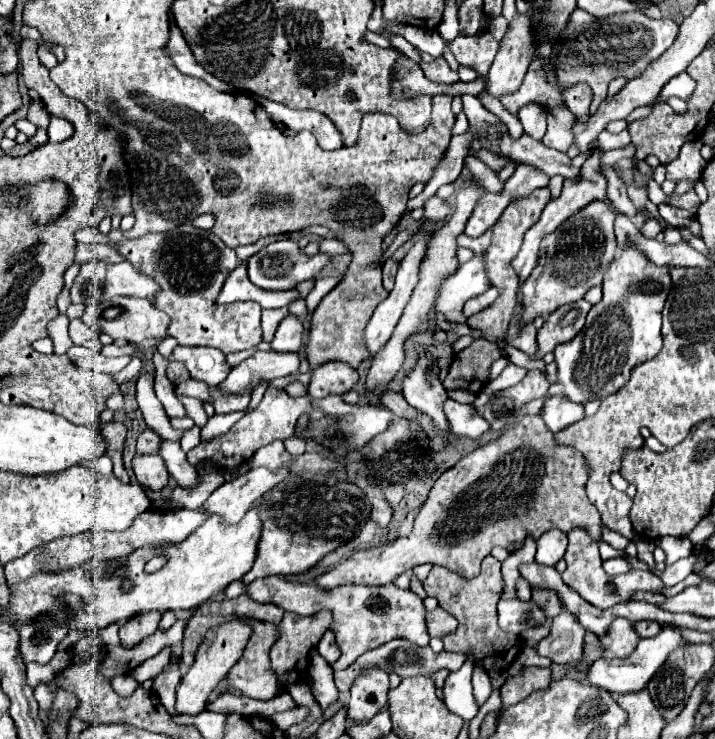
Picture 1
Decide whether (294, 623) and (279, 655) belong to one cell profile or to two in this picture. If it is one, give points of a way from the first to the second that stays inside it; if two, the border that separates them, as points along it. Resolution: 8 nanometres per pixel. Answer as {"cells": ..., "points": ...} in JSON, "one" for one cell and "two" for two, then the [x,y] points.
{"cells":"one","points":[[284,638]]}

